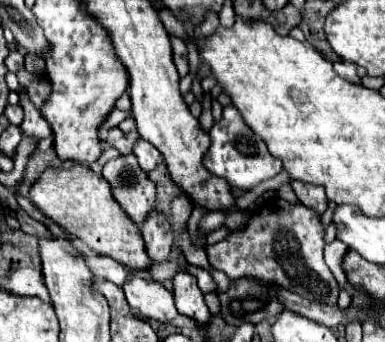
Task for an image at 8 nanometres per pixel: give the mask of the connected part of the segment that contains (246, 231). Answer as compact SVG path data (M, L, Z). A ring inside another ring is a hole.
M275 198L259 208L241 230L229 234L217 244L207 246L205 250L209 264L223 270L229 280L255 276L291 290L311 302L333 306L339 298L339 286L323 260L325 244L325 226L315 210Z

